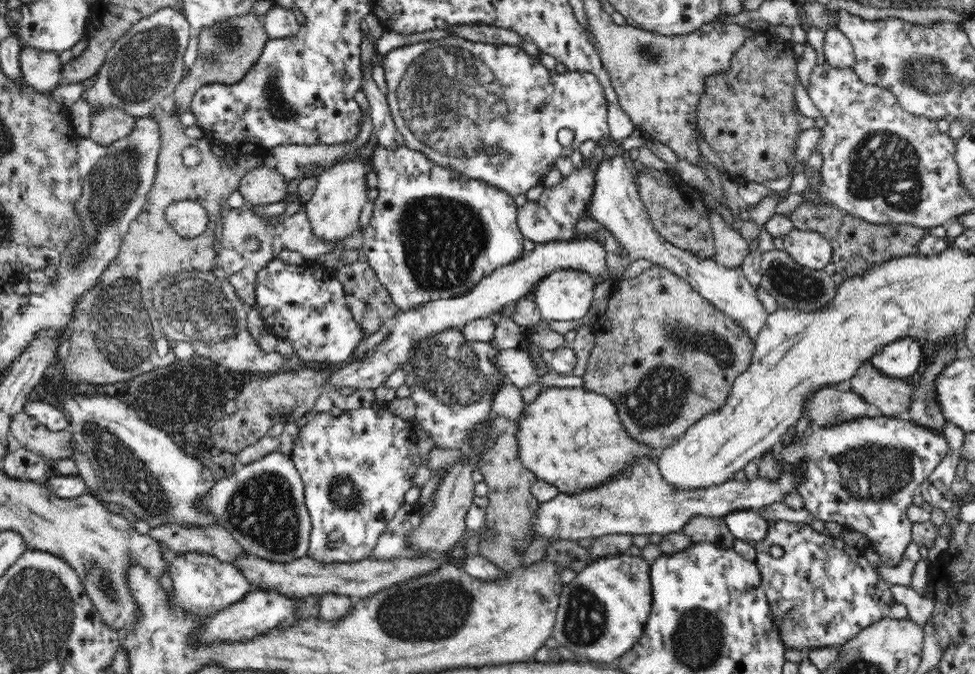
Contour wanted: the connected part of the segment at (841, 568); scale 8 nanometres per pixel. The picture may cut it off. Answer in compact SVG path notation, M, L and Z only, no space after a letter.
M769 521L768 532L766 536L754 544L756 549L755 563L760 571L760 576L762 579L762 587L764 587L764 592L768 603L770 603L771 614L774 619L774 626L778 629L780 637L782 637L782 643L786 645L786 648L798 648L804 654L813 648L822 647L837 647L838 645L843 645L848 642L851 638L854 638L861 630L864 630L867 626L871 624L878 623L884 618L890 617L890 610L892 606L897 603L897 600L893 597L891 593L891 584L888 582L883 582L880 574L871 568L870 563L867 561L865 556L860 556L858 548L851 546L848 547L842 538L830 538L826 532L817 532L808 523L800 522L788 522L788 521Z

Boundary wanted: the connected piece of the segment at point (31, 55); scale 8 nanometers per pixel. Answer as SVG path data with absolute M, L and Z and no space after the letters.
M37 48L20 50L20 71L26 84L40 93L51 91L58 86L60 80L60 54L55 51L46 52Z

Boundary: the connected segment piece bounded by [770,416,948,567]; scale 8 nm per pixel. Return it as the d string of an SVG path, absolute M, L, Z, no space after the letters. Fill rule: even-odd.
M878 416L874 418L856 418L850 422L840 422L834 426L810 428L809 431L804 432L804 436L800 438L792 438L792 441L787 446L780 443L778 446L774 446L770 451L778 461L782 461L783 468L795 468L797 472L803 472L801 480L796 484L796 490L803 498L804 508L811 512L816 519L823 520L823 522L838 522L842 524L844 528L849 530L858 530L858 532L864 533L869 538L869 545L874 548L876 553L880 555L882 562L888 566L898 566L902 557L904 556L904 550L911 542L911 528L912 521L908 518L907 508L912 505L912 496L918 491L918 487L924 483L924 480L930 476L930 474L939 466L940 462L946 454L948 454L948 439L944 437L944 433L936 433L932 429L924 428L922 425L917 425L908 420L907 417L886 417Z

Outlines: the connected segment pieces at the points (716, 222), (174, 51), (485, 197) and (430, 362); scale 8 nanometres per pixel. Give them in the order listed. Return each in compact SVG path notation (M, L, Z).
M710 209L709 221L713 230L716 254L714 259L726 268L740 267L749 252L749 242L720 215Z
M162 8L138 20L107 52L104 64L95 74L93 85L79 98L86 101L91 112L121 108L130 116L148 117L156 104L165 104L174 94L184 76L184 52L193 30L183 11Z
M372 142L370 148L369 162L371 170L378 175L378 196L374 200L374 210L368 226L363 230L363 247L361 253L366 255L368 264L371 264L377 279L386 287L390 293L393 303L398 311L406 312L412 308L418 308L420 304L432 302L434 300L456 298L466 294L473 286L476 286L485 276L492 274L501 266L512 264L523 256L524 237L520 232L517 223L517 210L519 209L514 203L514 199L506 191L499 190L495 186L483 182L476 178L467 178L463 172L453 170L453 168L444 168L434 164L425 154L408 148L405 144L388 150L383 146L376 145Z
M463 326L448 328L448 331L442 331L438 335L427 338L419 348L414 348L411 358L401 370L407 374L405 385L410 387L410 398L413 398L417 405L416 417L413 421L428 432L435 443L434 446L466 450L471 443L475 426L495 416L492 412L494 394L508 380L494 365L500 350L488 341L468 343L462 335L462 329Z

